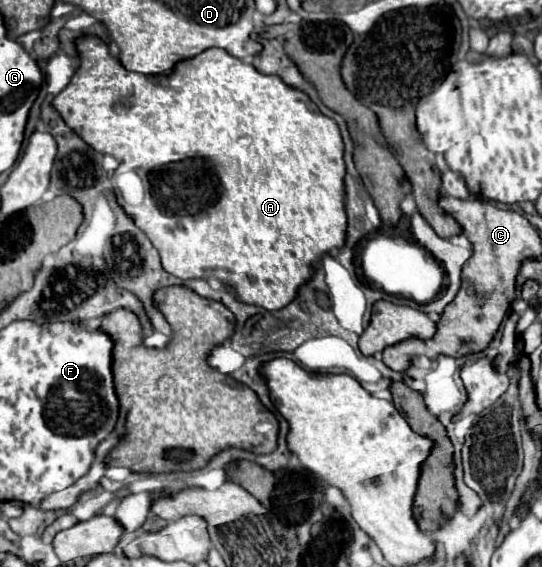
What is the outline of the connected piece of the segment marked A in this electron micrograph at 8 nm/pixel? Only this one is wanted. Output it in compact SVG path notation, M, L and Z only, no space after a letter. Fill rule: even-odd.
M84 36L78 40L80 50L80 68L72 76L66 90L62 90L52 106L62 114L66 124L94 150L102 154L112 154L120 166L118 174L126 170L134 170L144 184L144 200L142 204L134 206L132 210L126 210L136 226L150 238L154 248L162 256L162 266L166 272L174 274L182 280L192 278L204 278L210 280L220 278L228 286L236 290L236 296L240 302L260 306L264 310L282 310L288 306L300 292L300 286L308 282L310 268L322 262L326 254L332 250L340 250L346 244L346 230L348 230L348 216L346 216L346 164L344 164L344 142L340 136L338 124L324 116L318 106L304 94L302 90L282 82L282 78L272 74L258 72L252 64L246 64L232 54L228 54L222 48L210 48L198 54L198 58L190 58L186 62L180 62L174 74L170 76L146 76L138 72L130 72L122 66L122 62L116 56L110 56L110 48L96 36Z

